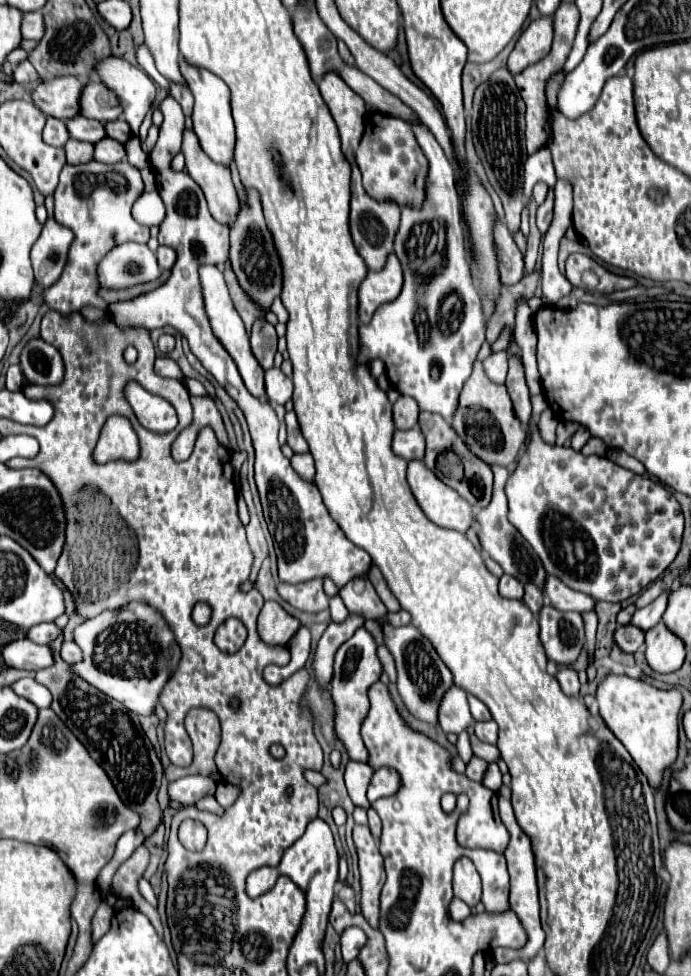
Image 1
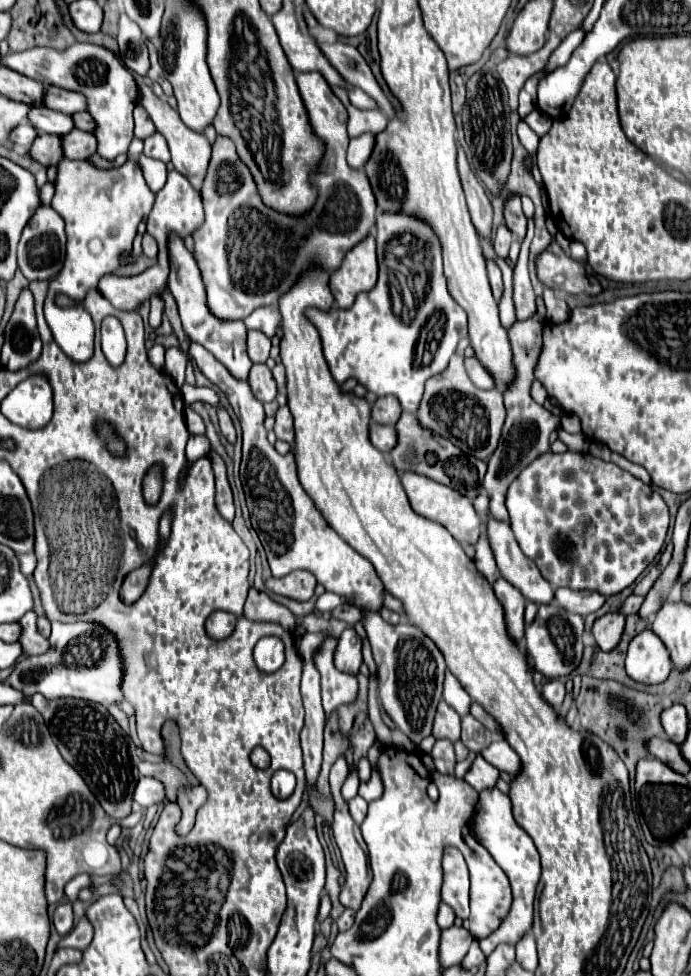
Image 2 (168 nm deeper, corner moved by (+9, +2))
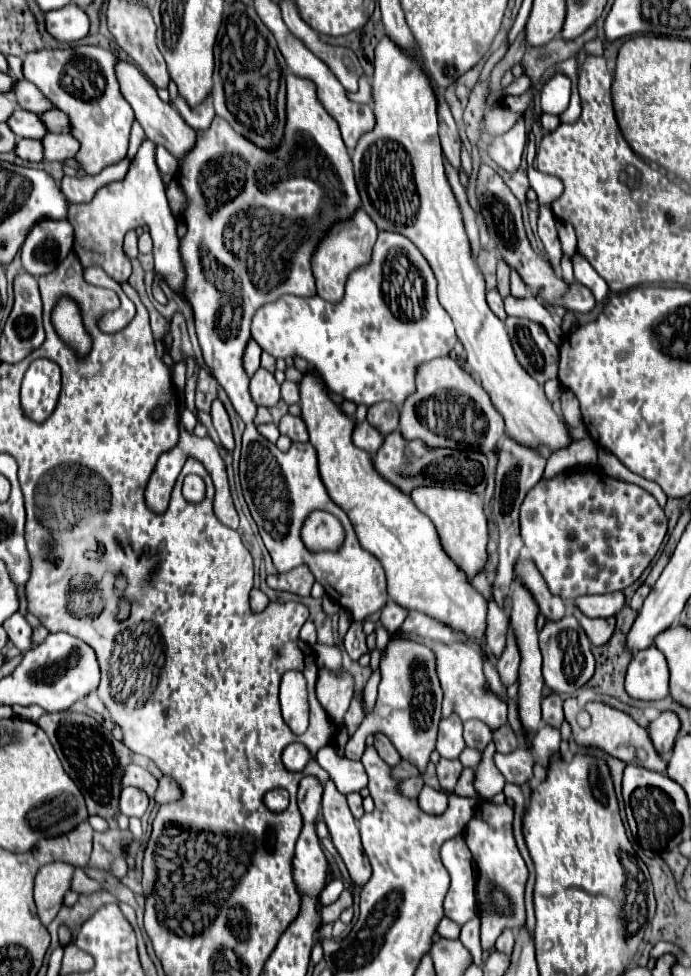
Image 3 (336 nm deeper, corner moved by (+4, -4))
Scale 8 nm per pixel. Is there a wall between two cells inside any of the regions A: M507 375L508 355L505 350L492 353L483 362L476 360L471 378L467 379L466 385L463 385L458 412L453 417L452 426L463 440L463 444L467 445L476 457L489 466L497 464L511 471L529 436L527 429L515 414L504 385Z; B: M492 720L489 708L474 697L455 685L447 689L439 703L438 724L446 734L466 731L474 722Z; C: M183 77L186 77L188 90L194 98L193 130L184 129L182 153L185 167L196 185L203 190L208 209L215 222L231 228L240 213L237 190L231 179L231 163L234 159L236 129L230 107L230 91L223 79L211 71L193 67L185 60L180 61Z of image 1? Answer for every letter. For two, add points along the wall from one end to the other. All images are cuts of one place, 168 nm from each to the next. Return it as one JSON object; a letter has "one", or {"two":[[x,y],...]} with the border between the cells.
{"A":{"two":[[482,362],[484,372],[494,382],[503,384]]},"B":{"two":[[468,694],[465,699],[474,721]]},"C":{"two":[[193,129],[193,134],[200,144],[200,148],[214,162],[228,168]]}}

